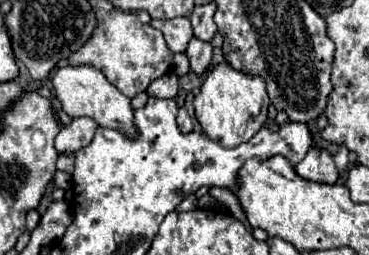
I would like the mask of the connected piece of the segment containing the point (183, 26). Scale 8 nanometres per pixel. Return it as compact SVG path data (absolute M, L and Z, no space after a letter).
M175 17L169 21L153 19L151 25L159 31L163 31L163 37L167 39L167 47L173 53L185 53L187 43L193 39L193 29L187 17Z

